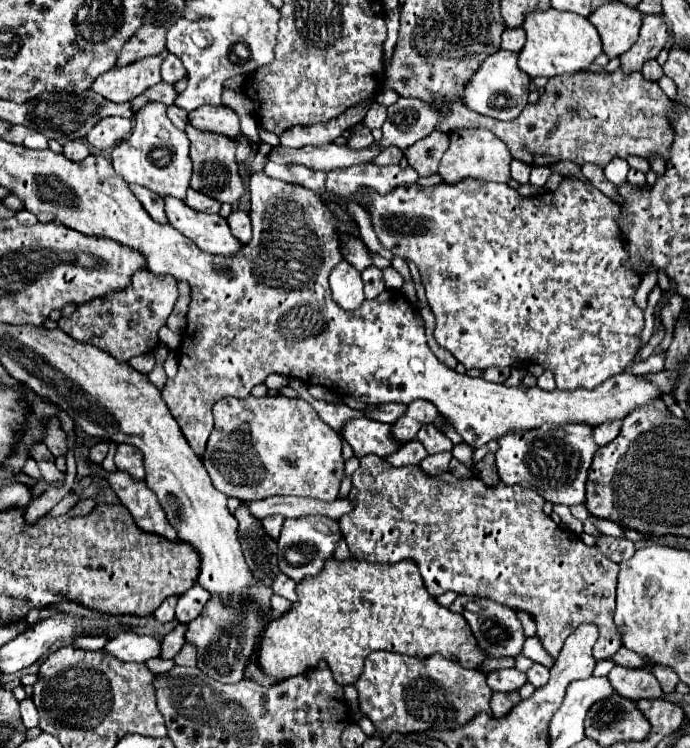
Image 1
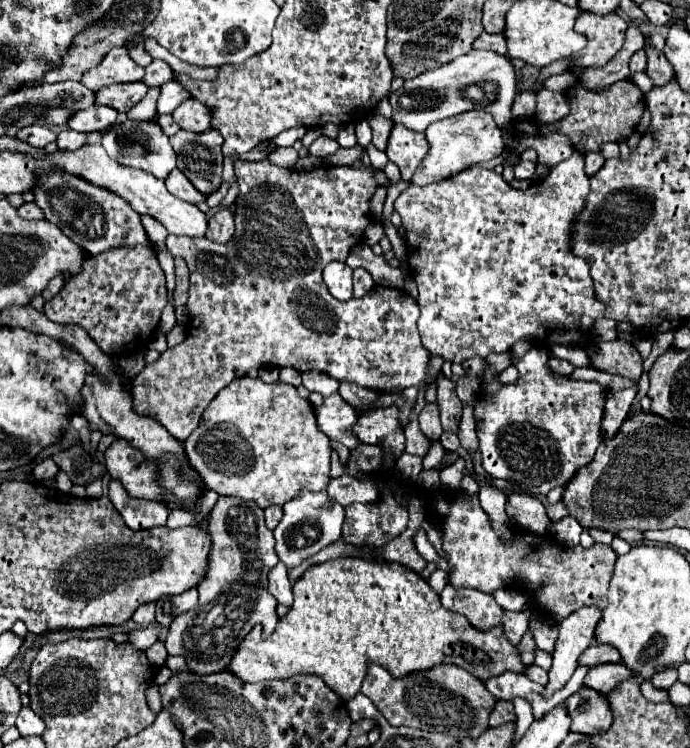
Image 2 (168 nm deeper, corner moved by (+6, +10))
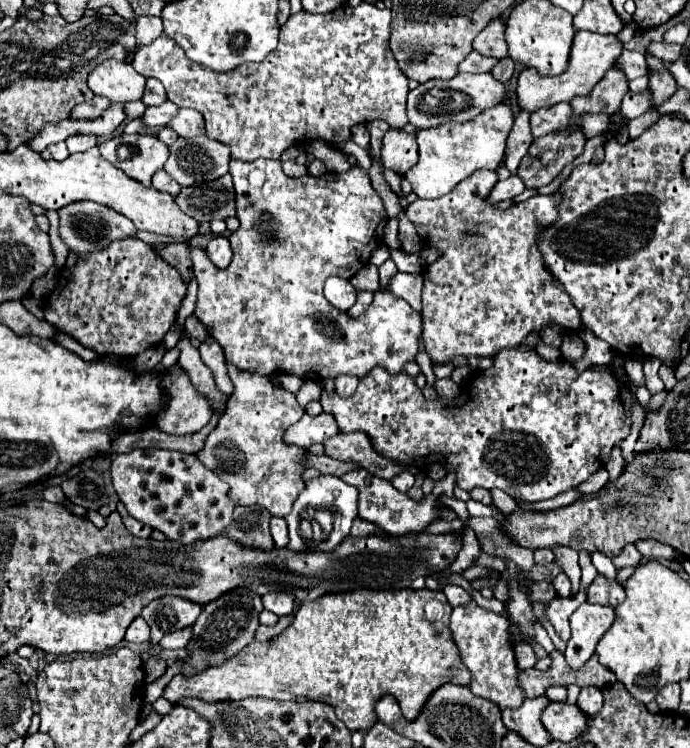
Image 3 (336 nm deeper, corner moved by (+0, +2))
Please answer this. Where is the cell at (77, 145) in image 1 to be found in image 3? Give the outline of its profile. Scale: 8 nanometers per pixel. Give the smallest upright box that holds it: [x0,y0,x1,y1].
[65,133,99,153]

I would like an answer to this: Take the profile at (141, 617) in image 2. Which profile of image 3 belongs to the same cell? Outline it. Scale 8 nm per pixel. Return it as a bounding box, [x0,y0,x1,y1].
[125,617,149,643]

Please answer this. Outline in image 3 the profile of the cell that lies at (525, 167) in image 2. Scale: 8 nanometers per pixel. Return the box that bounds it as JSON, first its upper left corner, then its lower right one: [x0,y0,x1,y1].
[487,175,525,205]

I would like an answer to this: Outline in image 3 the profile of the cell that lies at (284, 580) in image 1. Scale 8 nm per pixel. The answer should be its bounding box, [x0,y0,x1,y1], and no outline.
[261,593,293,617]

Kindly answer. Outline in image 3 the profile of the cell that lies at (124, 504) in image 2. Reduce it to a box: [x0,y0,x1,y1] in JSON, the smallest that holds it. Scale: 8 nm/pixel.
[117,503,153,537]

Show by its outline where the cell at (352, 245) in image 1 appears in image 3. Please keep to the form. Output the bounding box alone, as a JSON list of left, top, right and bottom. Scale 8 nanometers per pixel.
[391,273,424,313]

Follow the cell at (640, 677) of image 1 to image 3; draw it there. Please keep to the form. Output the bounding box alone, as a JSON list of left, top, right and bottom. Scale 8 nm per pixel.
[575,689,603,717]

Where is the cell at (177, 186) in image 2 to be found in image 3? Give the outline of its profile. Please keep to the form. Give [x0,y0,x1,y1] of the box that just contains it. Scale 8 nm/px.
[151,169,181,195]

